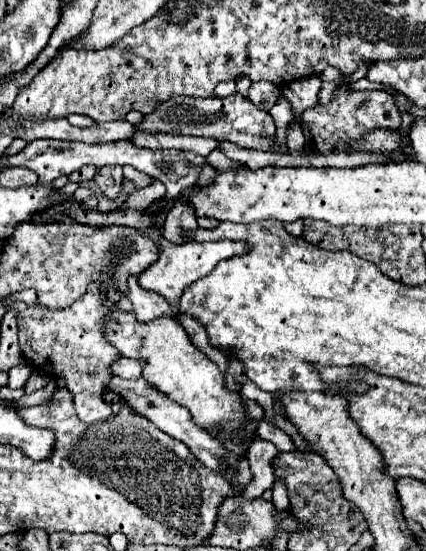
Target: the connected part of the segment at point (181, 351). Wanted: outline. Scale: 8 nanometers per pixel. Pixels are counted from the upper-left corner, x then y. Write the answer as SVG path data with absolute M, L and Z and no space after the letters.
M111 301L105 303L105 337L107 341L129 359L143 359L143 379L155 387L157 391L165 393L175 403L187 407L197 425L209 425L211 435L221 439L221 443L233 451L235 455L245 455L249 443L235 443L235 427L239 419L243 419L243 399L237 391L227 391L223 383L223 373L219 367L209 361L199 349L193 347L185 329L171 317L161 315L149 323L141 323L135 319L133 311L115 309Z

